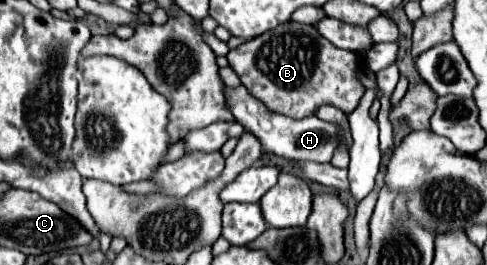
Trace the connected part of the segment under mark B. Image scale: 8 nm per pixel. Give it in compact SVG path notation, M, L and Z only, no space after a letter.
M288 21L232 49L226 59L250 95L260 99L270 111L294 119L312 115L322 103L352 113L364 95L364 87L356 79L356 69L364 61L358 59L358 53L338 49L328 39L322 39L312 25Z

